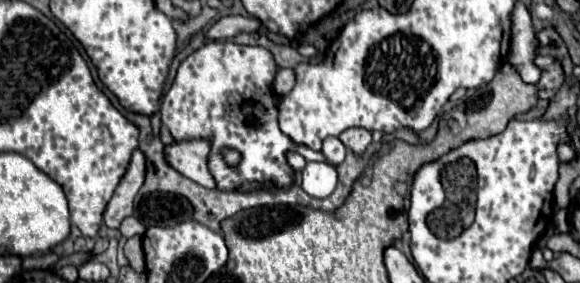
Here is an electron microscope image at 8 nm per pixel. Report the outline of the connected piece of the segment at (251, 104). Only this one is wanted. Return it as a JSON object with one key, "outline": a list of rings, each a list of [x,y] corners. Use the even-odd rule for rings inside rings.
{"outline":[[[210,40],[196,52],[192,52],[186,60],[182,60],[176,78],[164,96],[160,118],[162,124],[168,126],[172,138],[176,142],[180,140],[206,140],[210,142],[210,154],[208,154],[208,170],[216,180],[216,188],[222,192],[236,192],[236,188],[244,182],[270,182],[274,190],[288,190],[288,180],[292,182],[292,166],[286,160],[288,152],[298,152],[306,160],[316,160],[316,162],[326,162],[322,152],[310,150],[304,144],[296,144],[290,136],[286,136],[280,126],[278,126],[278,104],[280,96],[272,90],[274,76],[278,72],[278,64],[272,56],[262,46],[240,46],[234,42],[218,42]],[[248,118],[256,118],[256,122],[248,122]],[[230,148],[240,154],[240,162],[236,166],[230,166],[222,158],[222,150]]]}

